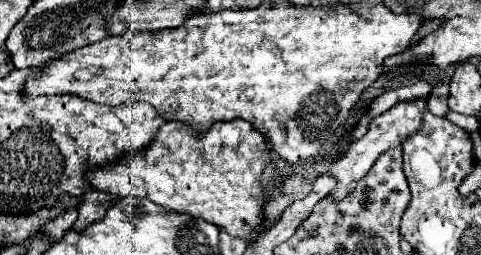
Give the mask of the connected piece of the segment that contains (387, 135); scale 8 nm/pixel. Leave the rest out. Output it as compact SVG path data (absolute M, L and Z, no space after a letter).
M411 100L411 102L399 102L395 104L391 110L375 116L369 124L369 130L363 138L355 140L349 144L349 148L345 150L345 154L341 154L333 164L331 168L327 170L329 176L333 176L337 180L335 188L329 192L329 196L333 200L343 200L357 184L357 180L361 180L361 176L365 176L365 172L375 164L375 160L387 152L389 148L395 148L401 144L401 140L409 134L409 132L417 132L417 128L421 126L421 116L427 108L427 100Z

